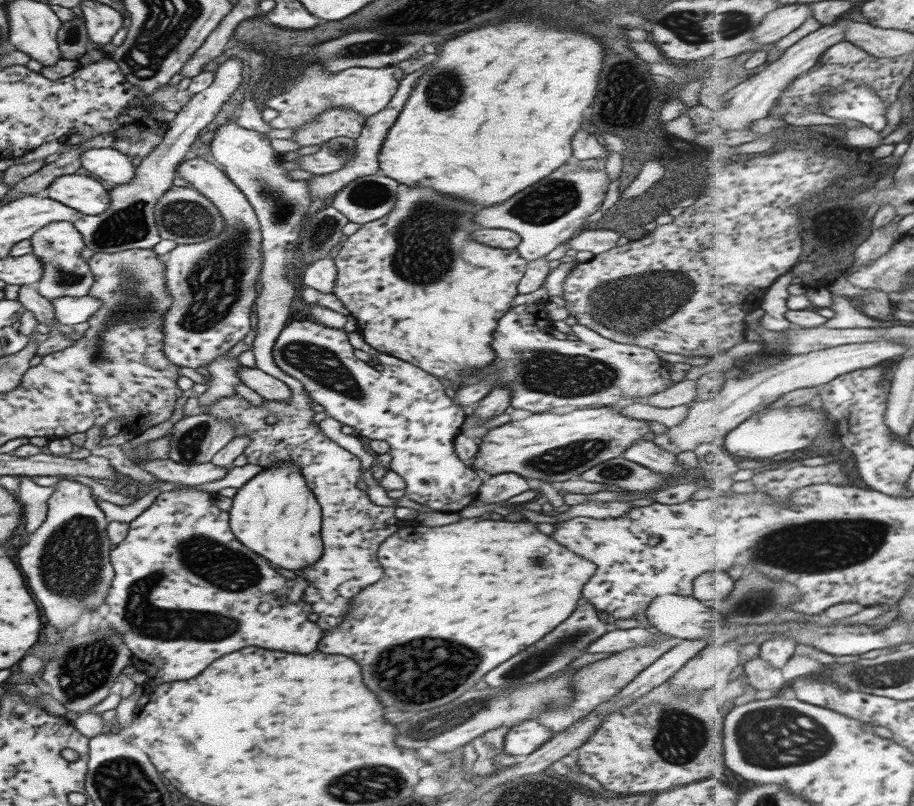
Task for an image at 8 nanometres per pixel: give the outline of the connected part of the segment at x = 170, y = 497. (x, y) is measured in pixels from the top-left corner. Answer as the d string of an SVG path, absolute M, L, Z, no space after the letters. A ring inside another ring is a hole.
M188 485L176 486L174 490L159 493L152 500L152 503L141 514L137 515L137 518L128 523L128 529L123 540L118 542L108 554L114 575L105 597L105 604L109 607L109 612L107 612L104 620L109 624L109 628L113 628L115 632L119 632L123 636L123 642L127 644L127 648L132 654L130 656L130 665L146 675L145 683L152 689L163 682L189 680L189 678L197 676L215 658L219 658L223 654L229 654L229 652L235 652L235 650L245 648L245 646L259 646L259 648L267 648L267 650L283 650L283 652L295 652L295 654L309 654L309 652L317 650L317 642L319 642L319 636L323 632L314 622L307 619L307 615L311 614L312 609L306 603L304 604L302 601L285 602L283 606L279 606L275 602L275 598L279 598L279 594L286 594L289 590L287 588L289 585L285 584L288 576L276 572L274 567L269 566L267 559L244 547L233 536L231 529L228 527L228 514L213 505L212 498L215 496L215 493L203 492L198 490L198 488L189 487ZM217 584L225 586L227 592L217 592ZM262 602L271 605L271 608L265 613L257 611L257 606Z

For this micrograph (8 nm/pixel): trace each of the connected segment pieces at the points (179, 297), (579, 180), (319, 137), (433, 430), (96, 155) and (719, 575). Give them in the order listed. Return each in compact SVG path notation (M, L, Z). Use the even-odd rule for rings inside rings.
M202 157L181 159L176 166L180 178L204 196L219 211L223 221L221 230L213 238L193 244L178 244L167 254L164 260L164 275L166 289L172 298L171 306L163 315L163 354L175 366L196 369L206 367L215 358L229 351L232 346L245 338L250 330L249 312L251 304L256 300L255 282L258 280L262 266L262 253L260 252L260 224L256 219L252 206L245 195L217 169L213 164Z
M570 159L565 164L562 164L561 167L551 172L549 176L520 190L517 194L505 200L505 202L495 204L491 208L479 210L475 214L475 222L477 222L478 228L504 228L518 234L520 241L514 250L518 252L518 255L523 260L527 261L541 258L548 252L551 252L553 248L557 248L559 244L567 242L576 232L584 229L586 223L585 218L598 210L599 205L603 202L603 197L605 196L605 192L607 192L607 186L609 186L610 182L604 170L587 170L586 168L577 166L576 162L576 159Z
M330 108L309 123L291 129L293 140L302 146L321 146L335 137L355 139L359 136L364 120L354 110Z
M313 320L291 321L280 332L273 343L271 358L280 371L298 380L307 395L315 401L333 420L341 425L351 426L354 435L367 440L382 440L389 445L391 463L388 470L395 472L405 481L404 496L417 504L429 507L432 511L457 512L467 506L477 492L483 479L457 459L453 443L466 415L463 408L445 396L446 383L435 375L417 369L395 357L378 354L376 359L382 370L374 370L365 362L353 356L347 333L335 328L319 325Z
M107 146L85 149L79 155L79 162L81 168L111 185L122 185L130 181L135 174L131 158Z
M709 571L699 574L692 580L691 596L702 603L724 601L734 589L736 573Z

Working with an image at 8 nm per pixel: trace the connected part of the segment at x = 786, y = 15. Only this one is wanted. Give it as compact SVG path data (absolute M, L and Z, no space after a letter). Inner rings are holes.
M791 4L781 6L770 12L755 29L754 41L759 44L774 44L781 38L795 32L801 24L805 24L814 10L809 4Z

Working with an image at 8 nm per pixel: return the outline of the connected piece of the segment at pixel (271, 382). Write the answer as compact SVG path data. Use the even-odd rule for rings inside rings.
M239 365L236 371L239 380L246 387L257 393L265 401L277 401L289 404L291 391L287 385L283 384L271 375L265 374L257 368L245 368Z

